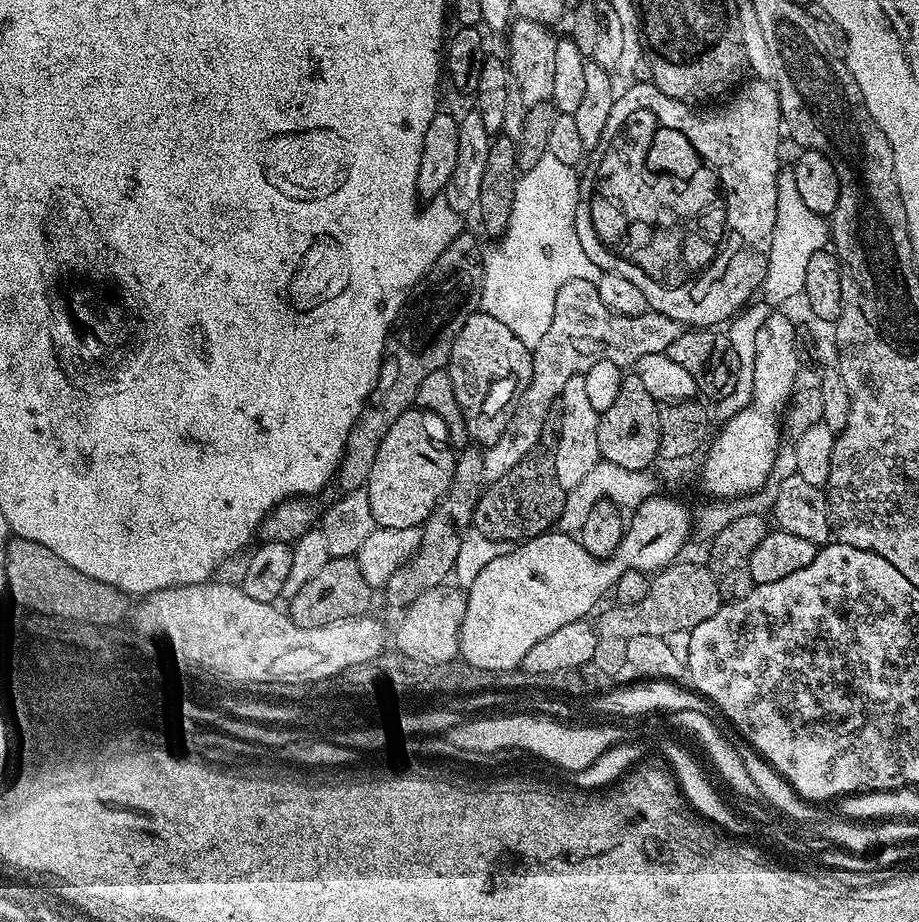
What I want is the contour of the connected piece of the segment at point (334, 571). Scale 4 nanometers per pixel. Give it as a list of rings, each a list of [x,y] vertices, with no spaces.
[[[333,556],[294,594],[292,600],[287,601],[286,611],[292,621],[303,628],[321,628],[330,626],[334,622],[342,622],[346,618],[363,616],[372,604],[374,589],[368,585],[366,578],[362,578],[362,570],[358,562],[351,556]]]

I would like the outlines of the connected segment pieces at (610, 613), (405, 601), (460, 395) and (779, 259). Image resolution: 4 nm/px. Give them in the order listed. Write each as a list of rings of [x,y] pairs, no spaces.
[[[673,562],[651,577],[646,598],[642,598],[642,602],[634,606],[616,604],[606,609],[594,620],[597,633],[605,641],[617,642],[638,638],[638,634],[664,637],[674,631],[691,632],[694,626],[698,626],[698,622],[706,622],[706,618],[718,614],[722,601],[718,594],[718,582],[714,582],[714,574],[703,563],[680,563]]]
[[[465,446],[459,449],[454,466],[454,478],[450,482],[446,494],[438,502],[438,506],[434,506],[434,510],[422,525],[420,549],[412,555],[409,563],[402,565],[392,575],[390,582],[382,589],[382,595],[397,610],[407,608],[419,596],[426,594],[426,590],[434,590],[455,573],[458,549],[462,546],[462,538],[472,527],[472,515],[485,487],[483,451],[476,446]]]
[[[477,310],[466,318],[462,330],[458,330],[446,370],[454,385],[454,398],[462,406],[462,418],[466,418],[469,441],[476,446],[498,442],[522,394],[530,386],[532,349],[525,346],[510,326],[498,322],[488,312]]]
[[[783,171],[778,180],[776,221],[770,242],[770,258],[766,266],[766,278],[762,285],[765,293],[778,291],[783,280],[802,282],[806,278],[806,262],[810,262],[810,254],[829,247],[829,221],[825,217],[814,214],[814,210],[810,210],[806,206],[806,202],[802,202],[800,191],[797,177],[791,171]]]

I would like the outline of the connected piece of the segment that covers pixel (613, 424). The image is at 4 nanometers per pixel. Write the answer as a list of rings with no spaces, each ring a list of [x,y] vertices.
[[[634,374],[625,375],[622,387],[610,410],[600,413],[598,422],[598,450],[600,459],[614,462],[631,472],[651,469],[651,464],[660,456],[660,413],[658,402],[650,398],[642,378]]]

